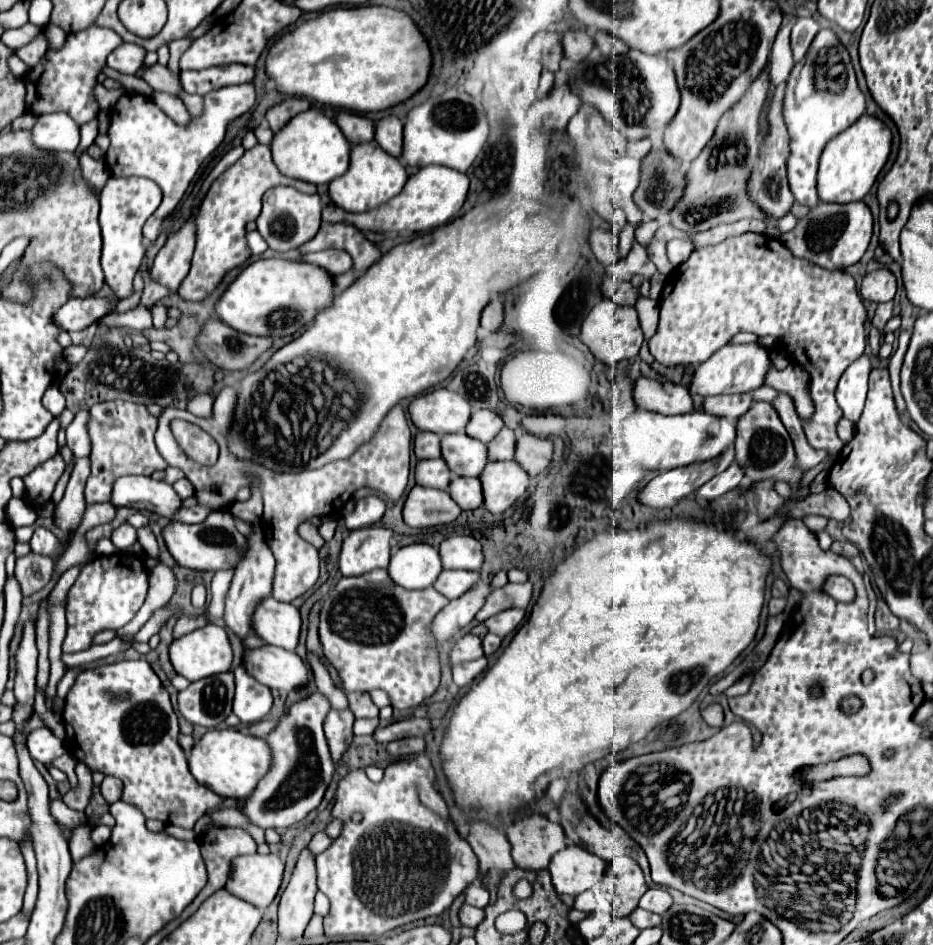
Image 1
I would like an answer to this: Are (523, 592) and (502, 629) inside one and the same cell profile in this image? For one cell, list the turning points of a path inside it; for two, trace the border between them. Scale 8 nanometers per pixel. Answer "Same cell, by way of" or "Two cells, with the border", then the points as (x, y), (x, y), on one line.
Two cells, with the border (485, 623), (485, 620), (488, 620), (489, 618), (496, 616), (499, 612), (502, 612), (503, 610), (508, 610), (509, 608), (525, 609)

